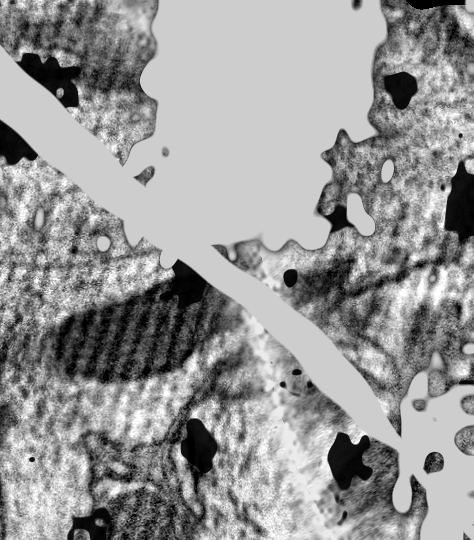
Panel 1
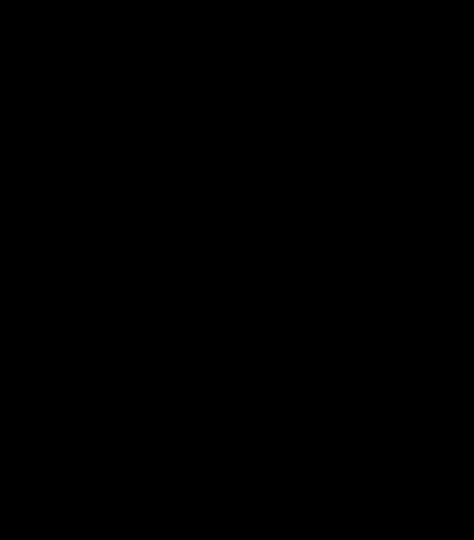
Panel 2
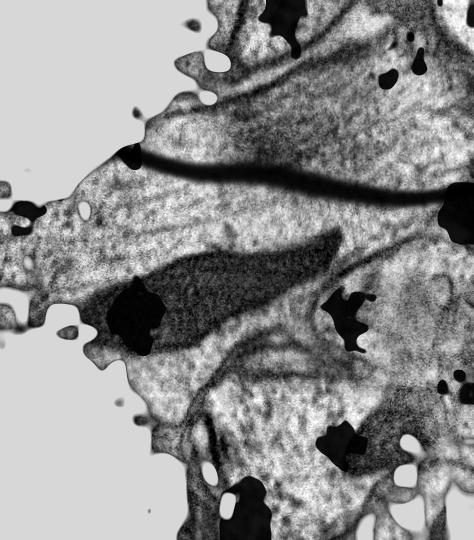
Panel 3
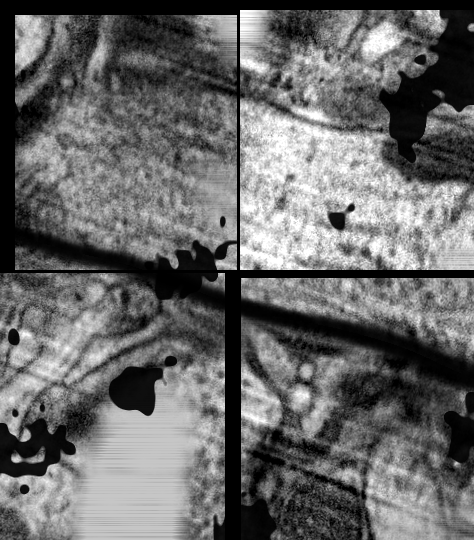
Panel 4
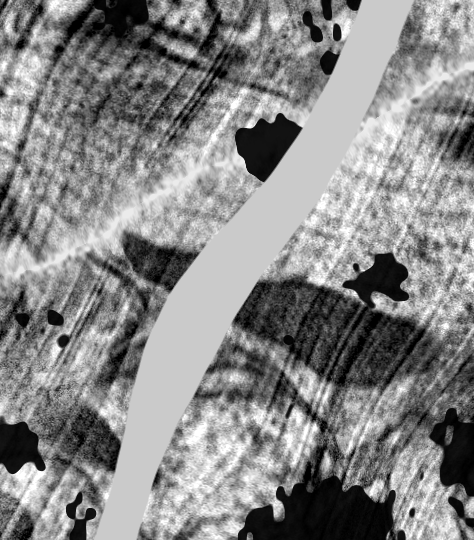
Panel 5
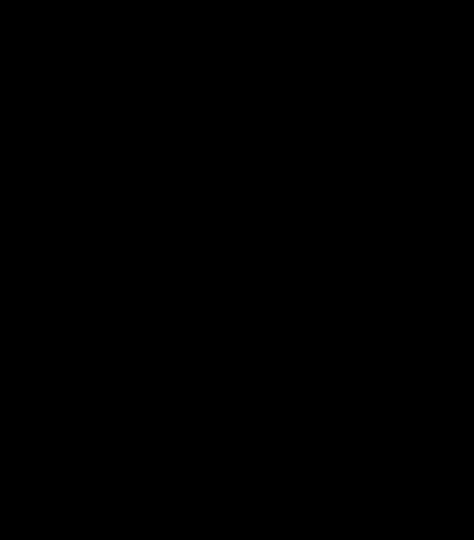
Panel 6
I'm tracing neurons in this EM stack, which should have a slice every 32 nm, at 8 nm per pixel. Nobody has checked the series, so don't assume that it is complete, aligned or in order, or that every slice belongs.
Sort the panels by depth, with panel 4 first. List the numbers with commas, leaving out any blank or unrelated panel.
4, 5, 3, 1

